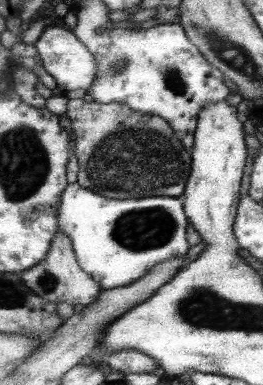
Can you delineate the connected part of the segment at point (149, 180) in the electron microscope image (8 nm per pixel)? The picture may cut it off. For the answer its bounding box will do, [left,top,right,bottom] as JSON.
[65,99,192,199]

